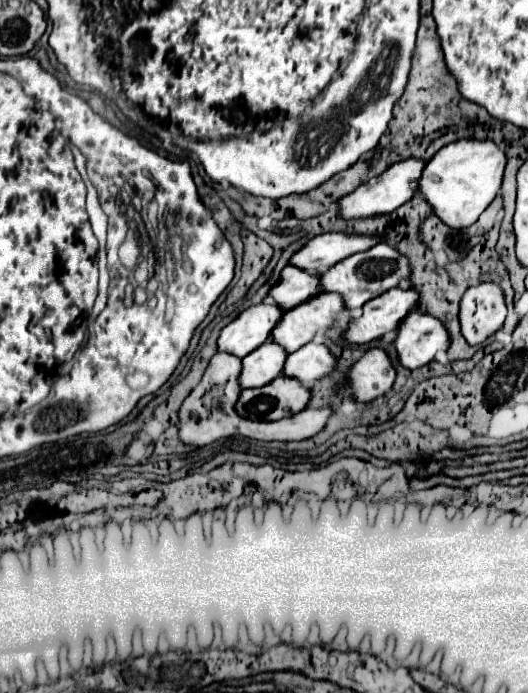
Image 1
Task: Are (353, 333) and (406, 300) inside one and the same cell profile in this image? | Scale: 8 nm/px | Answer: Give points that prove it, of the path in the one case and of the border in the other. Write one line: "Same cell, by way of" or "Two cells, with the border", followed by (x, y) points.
Same cell, by way of (382, 314)

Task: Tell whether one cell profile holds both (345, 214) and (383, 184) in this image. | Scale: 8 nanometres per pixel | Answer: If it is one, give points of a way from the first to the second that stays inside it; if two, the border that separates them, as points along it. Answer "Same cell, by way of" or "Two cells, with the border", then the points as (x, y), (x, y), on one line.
Same cell, by way of (364, 202)

